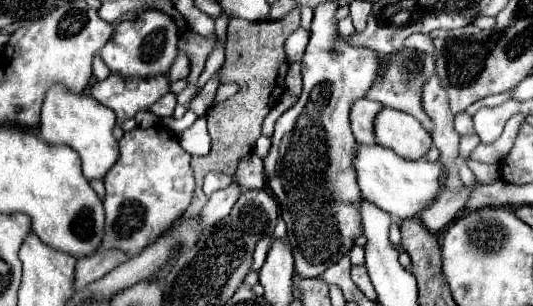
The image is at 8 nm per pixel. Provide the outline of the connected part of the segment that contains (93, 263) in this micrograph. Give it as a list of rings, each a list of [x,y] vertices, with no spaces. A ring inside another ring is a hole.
[[[107,250],[107,252],[95,252],[93,256],[85,256],[79,258],[75,264],[75,282],[73,288],[81,290],[85,286],[89,286],[91,282],[103,278],[107,272],[111,272],[115,266],[119,266],[121,262],[129,260],[125,254],[117,254],[115,250]]]

